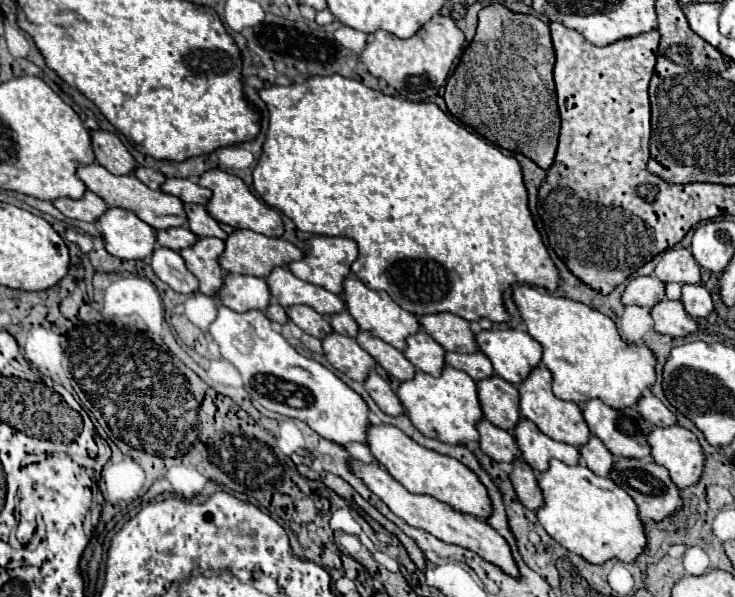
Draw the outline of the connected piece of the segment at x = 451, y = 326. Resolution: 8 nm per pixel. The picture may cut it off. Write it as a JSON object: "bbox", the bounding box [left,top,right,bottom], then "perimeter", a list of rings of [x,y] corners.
{"bbox":[418,312,478,354],"perimeter":[[[440,312],[440,314],[420,316],[418,322],[420,322],[422,330],[428,336],[432,336],[448,352],[470,354],[470,352],[478,350],[474,332],[470,330],[468,322],[462,320],[460,316],[454,316],[450,312]]]}

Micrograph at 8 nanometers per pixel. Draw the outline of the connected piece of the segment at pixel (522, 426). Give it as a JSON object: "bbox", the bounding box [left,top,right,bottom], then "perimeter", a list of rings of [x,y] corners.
{"bbox":[514,418,578,472],"perimeter":[[[522,418],[516,428],[514,428],[514,438],[516,438],[516,444],[522,452],[522,458],[524,462],[532,468],[532,470],[538,470],[538,472],[544,472],[548,468],[548,462],[552,458],[564,462],[564,464],[578,464],[578,450],[570,444],[564,444],[564,442],[556,442],[548,436],[544,436],[542,432],[538,432],[536,424]]]}

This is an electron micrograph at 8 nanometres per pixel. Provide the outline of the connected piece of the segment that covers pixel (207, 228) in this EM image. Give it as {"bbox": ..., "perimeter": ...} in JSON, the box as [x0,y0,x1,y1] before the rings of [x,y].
{"bbox":[184,204,226,240],"perimeter":[[[184,204],[186,216],[188,216],[188,230],[196,236],[216,236],[220,240],[226,240],[226,232],[218,226],[218,222],[206,212],[202,204]]]}

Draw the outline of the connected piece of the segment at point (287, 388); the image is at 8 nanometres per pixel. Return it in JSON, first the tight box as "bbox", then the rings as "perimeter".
{"bbox":[208,306,370,446],"perimeter":[[[218,306],[218,318],[210,324],[208,332],[220,346],[222,358],[234,364],[242,374],[250,398],[260,402],[266,410],[302,420],[322,438],[340,446],[346,442],[366,442],[366,428],[370,426],[366,402],[332,370],[298,354],[282,334],[272,330],[270,320],[260,310],[238,314]]]}

